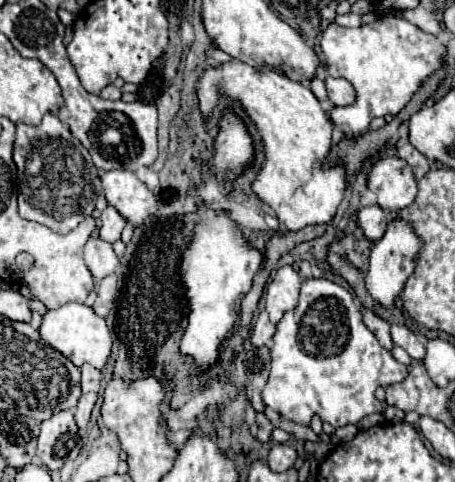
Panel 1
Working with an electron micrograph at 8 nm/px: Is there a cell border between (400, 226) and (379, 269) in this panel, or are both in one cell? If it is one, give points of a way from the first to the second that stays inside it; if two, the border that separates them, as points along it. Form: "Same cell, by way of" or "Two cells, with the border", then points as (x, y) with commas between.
Same cell, by way of (379, 264)

